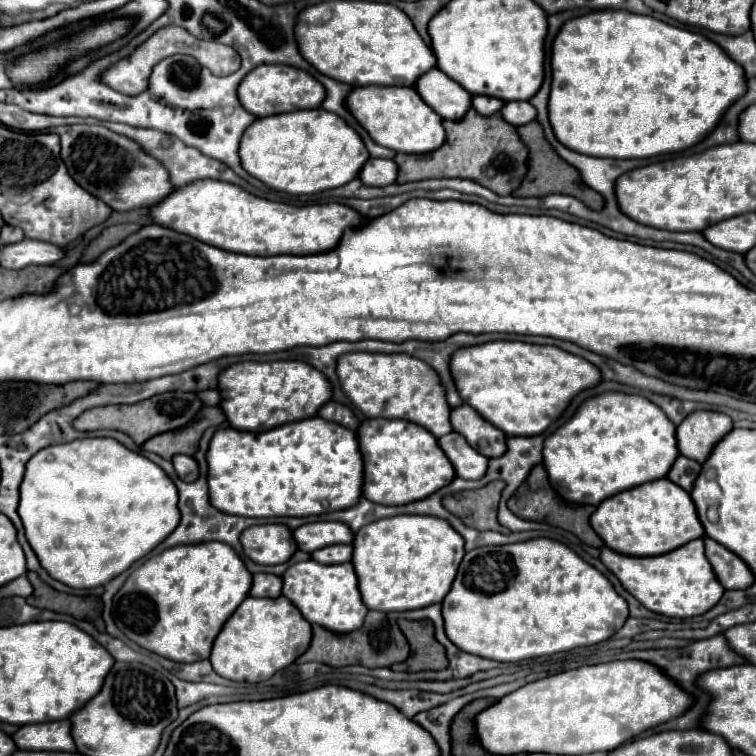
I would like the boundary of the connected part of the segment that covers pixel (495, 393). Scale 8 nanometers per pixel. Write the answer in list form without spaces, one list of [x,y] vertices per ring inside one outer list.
[[[488,341],[462,347],[450,357],[450,373],[462,401],[508,437],[542,433],[578,391],[600,381],[600,371],[588,361],[554,345],[522,341]]]

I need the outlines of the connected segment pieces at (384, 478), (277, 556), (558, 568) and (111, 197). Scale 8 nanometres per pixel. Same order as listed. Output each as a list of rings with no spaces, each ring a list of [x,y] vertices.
[[[366,419],[360,423],[356,435],[364,457],[362,495],[372,503],[404,505],[418,501],[448,485],[456,475],[434,435],[416,423],[400,419]]]
[[[266,523],[254,525],[242,531],[240,535],[244,553],[260,565],[278,565],[286,563],[298,549],[292,531],[286,525]]]
[[[540,537],[468,551],[458,567],[452,589],[442,601],[442,615],[448,639],[462,651],[494,661],[522,661],[610,639],[628,619],[628,605],[598,569],[566,545]]]
[[[72,125],[52,129],[62,141],[62,161],[68,165],[68,173],[80,187],[102,199],[114,211],[132,211],[158,203],[174,185],[168,181],[168,171],[160,161],[146,155],[130,139],[108,131],[102,125]]]

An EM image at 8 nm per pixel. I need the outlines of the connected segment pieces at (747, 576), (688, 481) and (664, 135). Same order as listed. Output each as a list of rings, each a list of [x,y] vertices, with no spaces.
[[[704,537],[704,549],[706,559],[710,561],[714,575],[724,589],[746,589],[754,583],[752,571],[748,571],[748,565],[738,555],[734,555],[710,537]]]
[[[678,455],[678,459],[674,461],[674,465],[672,465],[670,473],[668,473],[668,479],[672,479],[676,485],[690,491],[694,479],[698,477],[698,473],[700,473],[700,463],[698,461],[688,459],[684,455]]]
[[[616,9],[614,11],[592,11],[584,17],[566,21],[552,45],[552,91],[550,91],[550,103],[548,103],[550,123],[552,123],[552,129],[556,131],[558,141],[564,143],[568,149],[582,153],[582,155],[612,157],[612,159],[648,159],[656,155],[672,155],[672,153],[686,151],[698,145],[700,141],[704,141],[718,127],[728,107],[736,103],[744,93],[746,93],[744,69],[738,63],[732,63],[732,59],[728,59],[728,55],[724,55],[724,51],[716,47],[716,43],[712,43],[700,33],[692,33],[692,31],[668,25],[654,17],[636,15],[628,11],[616,11]]]

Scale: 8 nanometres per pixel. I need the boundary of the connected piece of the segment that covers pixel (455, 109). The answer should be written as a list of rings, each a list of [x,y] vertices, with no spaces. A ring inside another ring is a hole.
[[[436,67],[418,79],[416,91],[442,119],[460,121],[472,107],[472,95]]]

